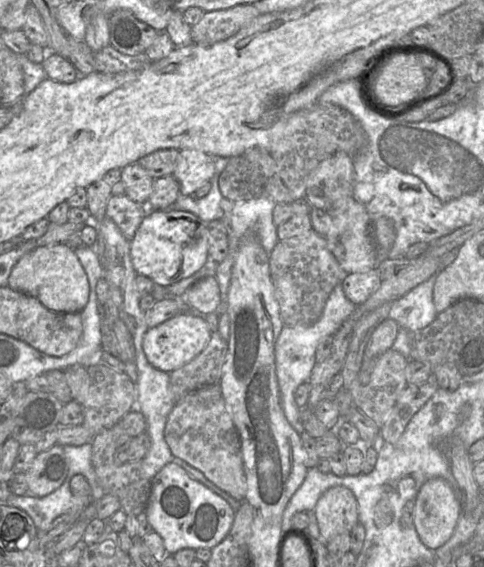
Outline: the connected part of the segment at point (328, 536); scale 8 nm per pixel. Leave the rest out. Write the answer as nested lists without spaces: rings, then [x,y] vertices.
[[[334,486],[326,490],[313,510],[325,544],[340,534],[350,533],[359,523],[357,499],[344,486]]]

